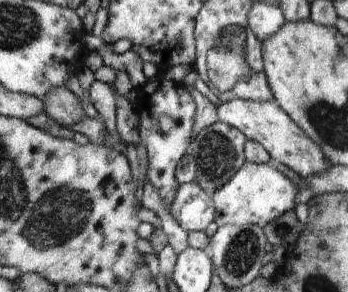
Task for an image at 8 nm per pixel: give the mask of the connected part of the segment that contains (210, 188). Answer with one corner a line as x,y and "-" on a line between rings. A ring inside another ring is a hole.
214,122
210,127
201,129
195,139
191,141
187,153
194,157
197,171
194,182
196,182
209,196
219,187
226,185
234,174
244,165
244,146
247,137
235,127
224,122

